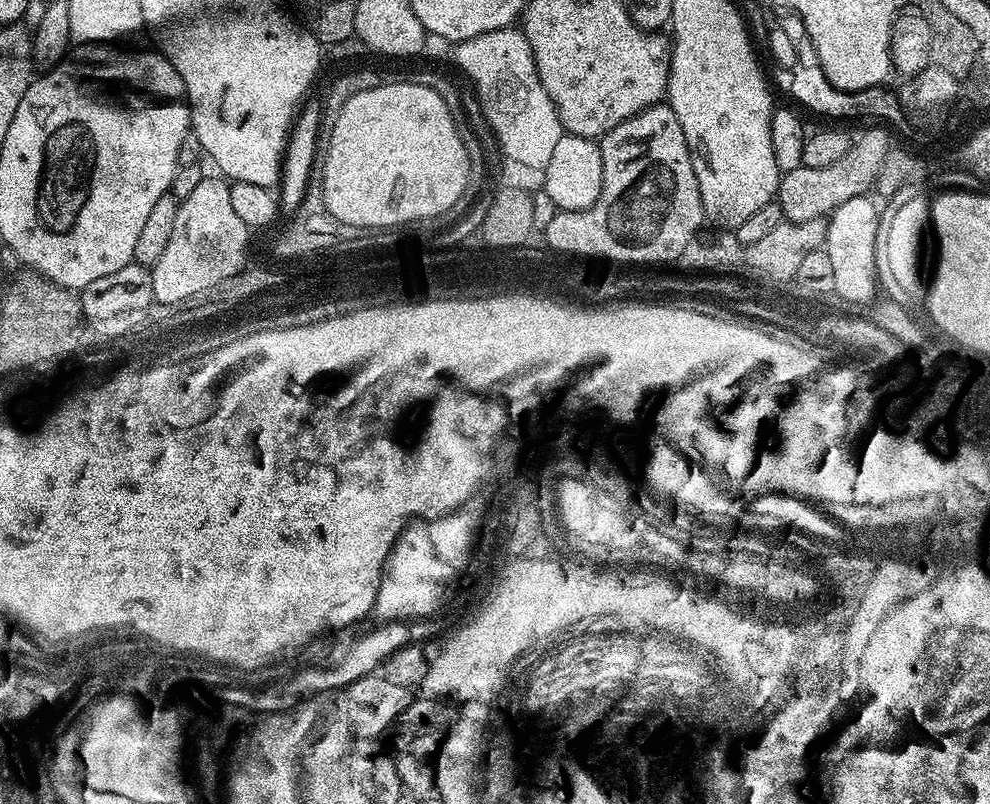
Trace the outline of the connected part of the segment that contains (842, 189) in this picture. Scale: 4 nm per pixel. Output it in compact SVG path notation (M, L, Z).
M869 127L866 132L853 139L850 150L838 158L838 162L830 166L803 166L783 173L780 177L778 203L784 212L784 219L794 222L806 222L827 217L842 202L850 202L850 198L858 198L869 191L869 180L879 168L884 153L884 136L875 128Z

